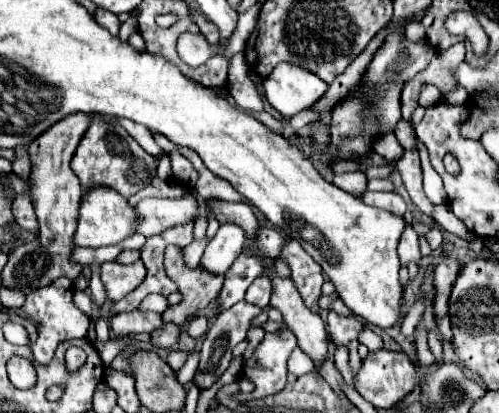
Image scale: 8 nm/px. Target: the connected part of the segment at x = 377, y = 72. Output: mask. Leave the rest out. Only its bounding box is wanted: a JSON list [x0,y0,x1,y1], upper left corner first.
[331,33,435,159]

